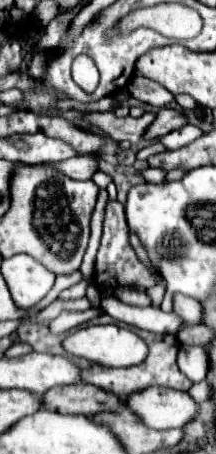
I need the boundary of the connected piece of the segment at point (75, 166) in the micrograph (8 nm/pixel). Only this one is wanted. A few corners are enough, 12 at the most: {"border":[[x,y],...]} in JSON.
{"border":[[99,156],[47,162],[47,168],[73,180],[89,180]]}

